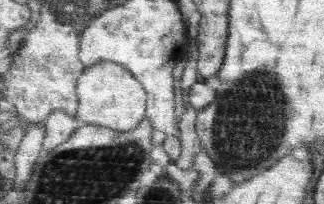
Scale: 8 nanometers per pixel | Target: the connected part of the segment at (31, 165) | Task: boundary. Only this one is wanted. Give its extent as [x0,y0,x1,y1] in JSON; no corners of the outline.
[16,123,47,188]

